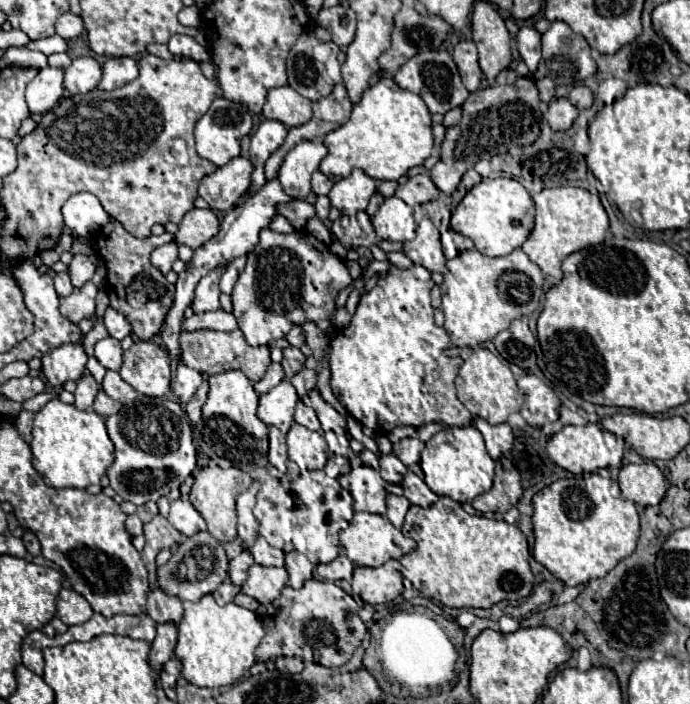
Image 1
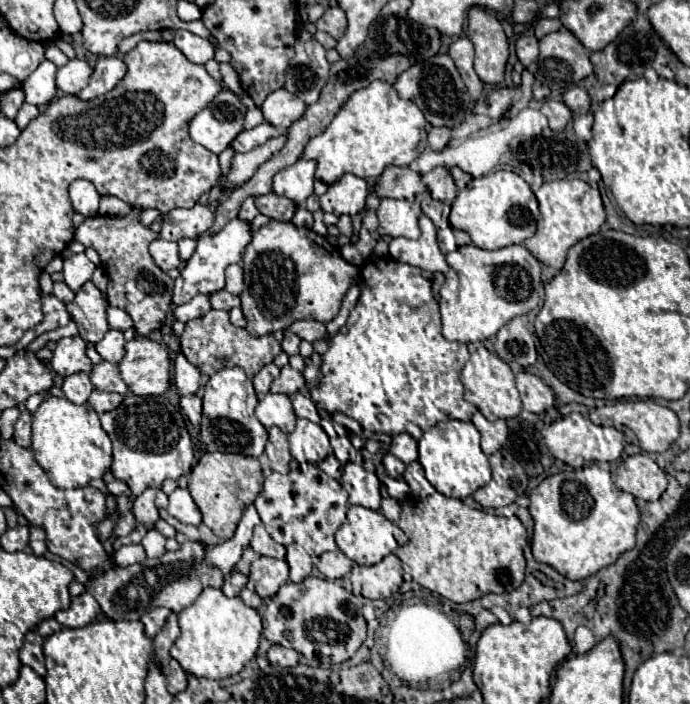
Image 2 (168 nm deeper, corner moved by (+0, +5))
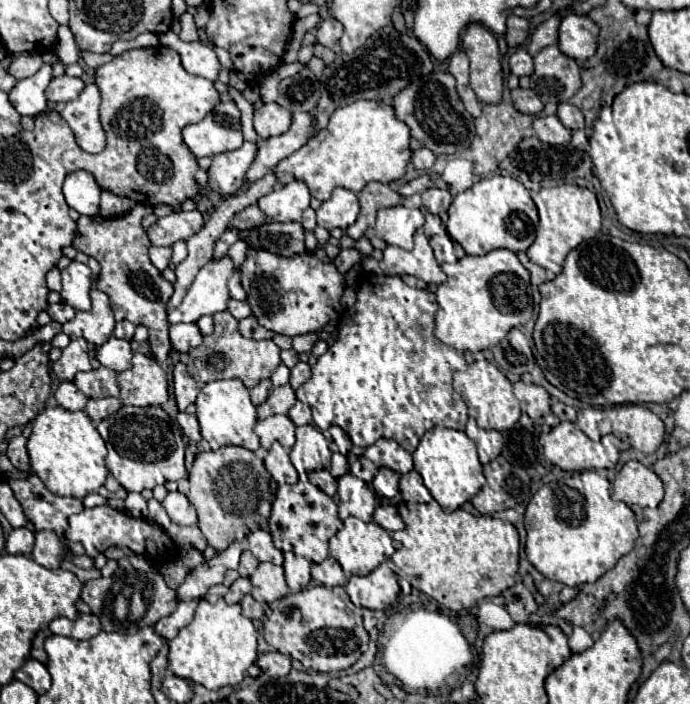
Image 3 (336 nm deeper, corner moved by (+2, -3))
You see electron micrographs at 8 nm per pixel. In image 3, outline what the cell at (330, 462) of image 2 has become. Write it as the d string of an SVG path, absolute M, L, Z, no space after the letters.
M316 470L308 476L308 480L312 484L316 484L322 492L326 492L328 496L336 494L336 478L332 478L332 474L328 470Z

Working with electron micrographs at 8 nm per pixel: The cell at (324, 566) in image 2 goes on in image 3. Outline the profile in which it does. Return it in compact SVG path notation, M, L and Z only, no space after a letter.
M326 558L320 564L312 564L312 578L328 588L346 586L346 582L348 582L342 566L334 558Z

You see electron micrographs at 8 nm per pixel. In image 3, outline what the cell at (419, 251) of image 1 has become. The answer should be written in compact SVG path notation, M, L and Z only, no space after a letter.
M422 230L414 234L414 248L402 250L398 246L388 246L384 250L384 258L380 262L380 268L388 276L402 276L410 274L418 280L424 280L426 284L442 284L446 280L446 274L438 266L432 248L428 244L428 238Z

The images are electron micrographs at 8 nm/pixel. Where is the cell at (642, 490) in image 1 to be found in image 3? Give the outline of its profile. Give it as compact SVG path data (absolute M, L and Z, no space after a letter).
M630 460L618 470L612 488L614 498L628 506L636 504L642 508L656 508L664 498L662 480L652 468L646 468L638 460Z

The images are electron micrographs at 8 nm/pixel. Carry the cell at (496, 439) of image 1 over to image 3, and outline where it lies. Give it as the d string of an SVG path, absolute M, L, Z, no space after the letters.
M468 418L464 432L468 434L470 440L474 440L482 464L488 464L490 460L494 460L494 458L502 452L504 440L502 440L502 434L500 434L498 430L482 430L482 428L476 424L476 420Z

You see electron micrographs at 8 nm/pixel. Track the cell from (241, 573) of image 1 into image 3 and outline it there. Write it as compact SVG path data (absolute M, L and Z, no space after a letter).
M242 550L242 556L240 556L240 566L238 566L240 576L248 578L248 576L250 576L250 574L256 570L256 566L258 566L258 560L252 556L252 552Z

